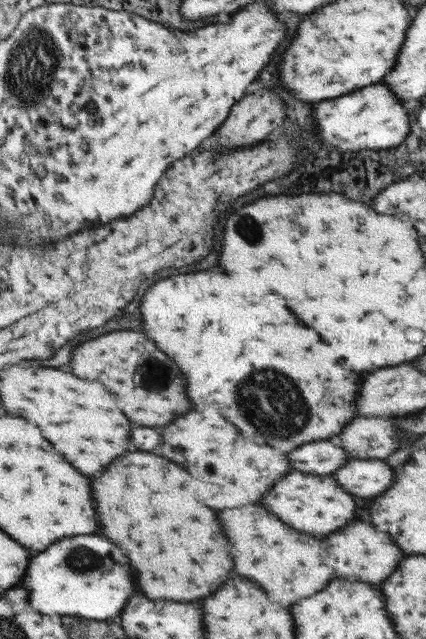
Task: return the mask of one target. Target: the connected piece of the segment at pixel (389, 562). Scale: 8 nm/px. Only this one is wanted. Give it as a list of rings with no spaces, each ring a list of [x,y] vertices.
[[[357,522],[341,528],[339,532],[333,532],[325,538],[325,564],[335,568],[335,576],[341,578],[359,578],[371,584],[379,584],[385,578],[391,576],[391,572],[397,570],[399,562],[405,558],[403,550],[397,548],[397,544],[391,540],[387,532],[377,532],[371,524]]]

